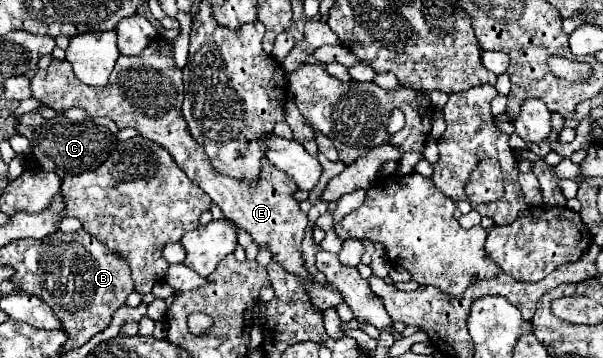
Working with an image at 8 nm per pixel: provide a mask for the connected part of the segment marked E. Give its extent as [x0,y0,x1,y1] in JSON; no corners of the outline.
[32,38,342,310]

